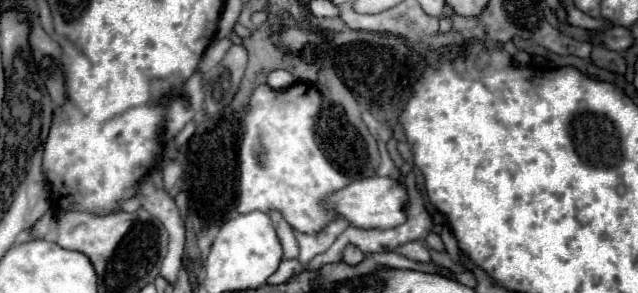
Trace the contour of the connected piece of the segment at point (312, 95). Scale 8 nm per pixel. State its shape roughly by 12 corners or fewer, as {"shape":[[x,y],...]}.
{"shape":[[310,84],[258,86],[240,144],[238,212],[298,232],[350,180],[314,142]]}

